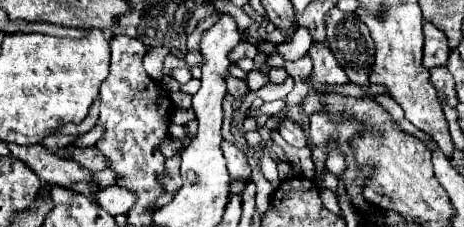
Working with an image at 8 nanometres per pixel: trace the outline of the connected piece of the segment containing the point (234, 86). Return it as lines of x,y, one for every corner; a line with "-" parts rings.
230,74
224,76
224,82
226,82
228,94
232,94
236,100
246,100
246,96
248,96
248,92
250,92
248,86
246,86
246,82
242,82
242,80
238,80
238,78
230,76

